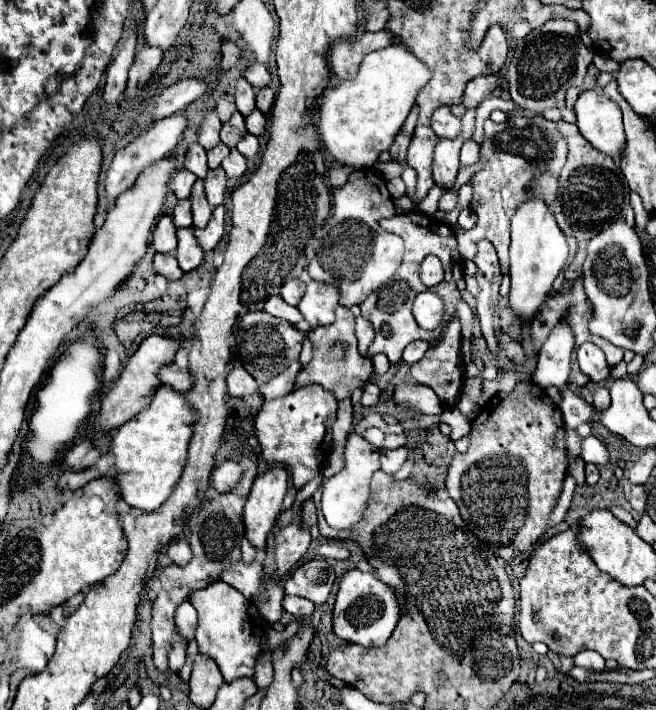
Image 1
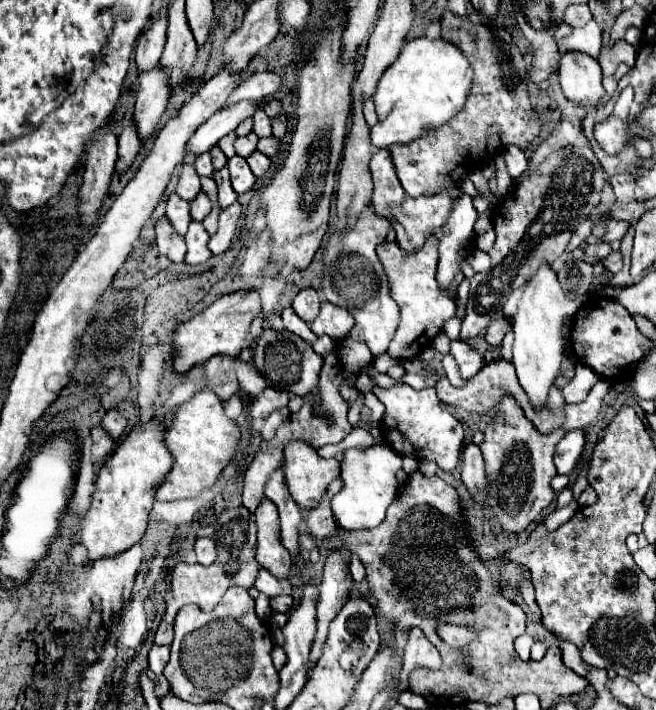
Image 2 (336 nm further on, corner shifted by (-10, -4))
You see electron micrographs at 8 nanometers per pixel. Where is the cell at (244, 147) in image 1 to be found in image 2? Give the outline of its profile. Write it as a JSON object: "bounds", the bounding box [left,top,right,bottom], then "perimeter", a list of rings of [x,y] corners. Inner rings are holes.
{"bounds":[247,152,269,178],"perimeter":[[[255,152],[255,154],[251,154],[249,158],[247,158],[247,162],[249,162],[249,168],[251,168],[251,172],[257,176],[257,178],[261,178],[267,170],[269,170],[269,158],[265,156],[265,154],[261,154],[261,152]]]}

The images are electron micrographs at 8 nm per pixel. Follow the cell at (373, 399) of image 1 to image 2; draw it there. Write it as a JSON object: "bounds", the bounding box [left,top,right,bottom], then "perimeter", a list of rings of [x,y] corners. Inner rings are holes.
{"bounds":[373,384,463,470],"perimeter":[[[395,384],[393,388],[373,388],[373,394],[385,404],[385,414],[381,420],[383,438],[401,456],[411,456],[417,460],[431,460],[441,470],[453,470],[459,464],[463,446],[463,426],[457,418],[441,404],[433,388],[413,390],[407,384]]]}

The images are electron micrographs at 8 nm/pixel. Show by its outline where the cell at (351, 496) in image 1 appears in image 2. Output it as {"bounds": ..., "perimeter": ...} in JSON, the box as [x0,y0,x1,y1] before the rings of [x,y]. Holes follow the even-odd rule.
{"bounds":[331,444,401,530],"perimeter":[[[375,444],[365,450],[361,448],[345,450],[341,460],[341,478],[345,484],[341,492],[335,494],[331,500],[331,510],[337,516],[339,526],[345,530],[365,530],[379,526],[385,518],[389,504],[397,494],[399,482],[395,474],[399,468],[401,468],[401,456],[389,446]]]}

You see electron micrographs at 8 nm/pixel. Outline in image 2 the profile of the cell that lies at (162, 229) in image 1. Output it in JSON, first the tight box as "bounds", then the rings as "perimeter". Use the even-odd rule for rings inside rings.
{"bounds":[165,192,191,236],"perimeter":[[[171,192],[165,200],[167,204],[167,218],[171,220],[171,224],[175,226],[175,230],[183,236],[187,232],[187,226],[191,222],[191,214],[189,214],[189,202],[179,198],[175,192]]]}

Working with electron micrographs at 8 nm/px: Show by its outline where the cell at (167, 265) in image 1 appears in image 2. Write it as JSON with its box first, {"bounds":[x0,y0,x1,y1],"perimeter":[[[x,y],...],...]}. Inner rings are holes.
{"bounds":[155,216,185,262],"perimeter":[[[165,216],[155,222],[155,246],[159,254],[167,256],[173,262],[183,262],[185,258],[185,240],[175,232]]]}

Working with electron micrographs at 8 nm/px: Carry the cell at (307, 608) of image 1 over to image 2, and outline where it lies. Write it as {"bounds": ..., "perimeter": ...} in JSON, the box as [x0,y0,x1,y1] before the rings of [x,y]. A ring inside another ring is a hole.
{"bounds":[269,596,293,612],"perimeter":[[[275,596],[269,600],[269,606],[273,612],[289,612],[293,606],[293,598],[291,596]]]}

